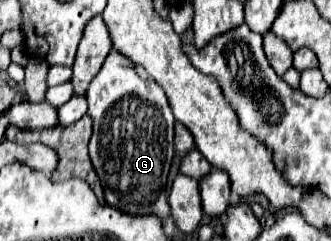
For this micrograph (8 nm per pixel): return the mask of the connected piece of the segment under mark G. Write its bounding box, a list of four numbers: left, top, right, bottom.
[85,50,175,224]

